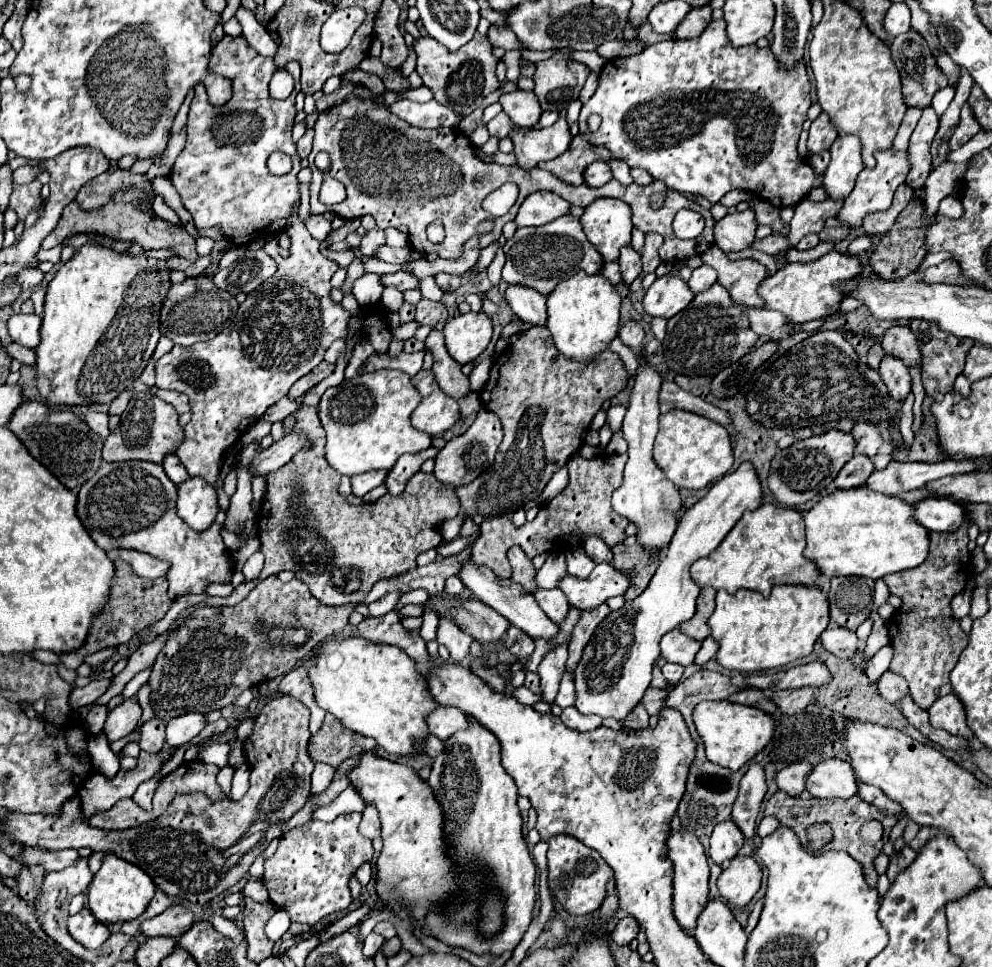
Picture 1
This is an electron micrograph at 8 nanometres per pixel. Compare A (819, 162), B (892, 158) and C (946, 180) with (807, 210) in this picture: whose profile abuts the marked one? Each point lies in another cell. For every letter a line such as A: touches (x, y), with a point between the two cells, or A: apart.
A: apart
B: touches (840, 208)
C: apart

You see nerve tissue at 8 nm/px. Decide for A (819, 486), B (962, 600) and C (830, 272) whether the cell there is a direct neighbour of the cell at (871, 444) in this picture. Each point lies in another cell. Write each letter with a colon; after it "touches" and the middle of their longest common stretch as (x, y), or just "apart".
A: touches (855, 441)
B: apart
C: apart

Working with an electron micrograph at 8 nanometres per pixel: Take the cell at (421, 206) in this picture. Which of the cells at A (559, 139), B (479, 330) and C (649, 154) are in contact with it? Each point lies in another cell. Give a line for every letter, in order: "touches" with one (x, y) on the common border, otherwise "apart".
A: touches (526, 168)
B: apart
C: touches (662, 181)

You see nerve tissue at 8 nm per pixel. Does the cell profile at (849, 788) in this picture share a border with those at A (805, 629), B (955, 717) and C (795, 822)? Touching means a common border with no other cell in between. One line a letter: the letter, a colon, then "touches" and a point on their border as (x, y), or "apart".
A: apart
B: apart
C: touches (835, 798)

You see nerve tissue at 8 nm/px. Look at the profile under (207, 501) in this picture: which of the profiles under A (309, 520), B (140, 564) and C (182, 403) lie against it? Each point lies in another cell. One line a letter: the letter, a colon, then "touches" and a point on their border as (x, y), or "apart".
A: apart
B: apart
C: apart

